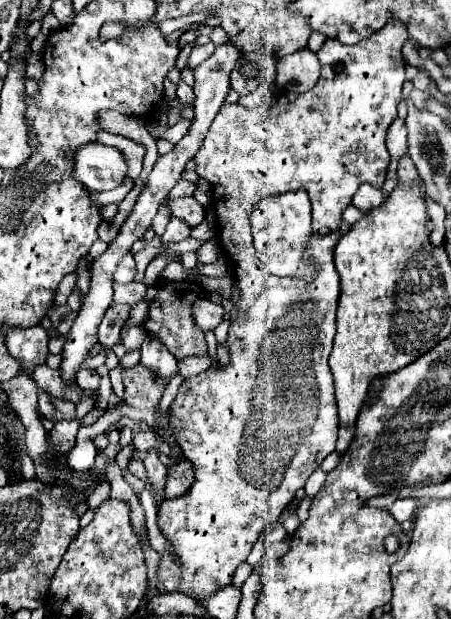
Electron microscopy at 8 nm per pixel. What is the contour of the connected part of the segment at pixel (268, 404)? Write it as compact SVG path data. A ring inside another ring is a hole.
M389 21L381 31L377 31L377 35L371 35L369 39L357 43L357 45L341 45L337 43L337 39L327 39L323 43L323 47L317 51L319 63L321 63L321 79L317 81L317 85L305 93L299 95L283 95L277 97L275 103L267 103L259 109L247 109L241 105L223 105L221 111L215 115L203 145L199 147L195 161L197 161L197 175L207 179L213 187L213 207L215 207L215 223L217 223L217 237L219 237L219 245L223 249L223 253L233 259L235 263L235 281L239 287L239 301L237 301L237 317L233 319L231 327L229 327L229 339L227 339L227 347L229 347L229 363L227 365L219 365L215 369L209 369L205 373L199 373L195 377L189 377L183 381L183 385L179 387L179 393L175 397L175 401L171 403L171 427L173 433L177 437L177 445L181 447L181 451L185 453L185 457L189 461L193 461L195 465L195 483L189 489L187 495L177 497L177 499L165 499L159 507L157 513L157 527L163 533L163 537L171 543L171 549L161 553L161 561L159 561L159 569L157 569L157 591L159 593L185 593L189 597L193 597L195 601L203 601L209 595L213 595L215 591L219 591L221 587L231 585L231 579L235 575L235 569L247 559L247 555L253 549L253 543L259 539L261 531L269 525L275 525L277 519L281 517L281 513L287 509L287 505L295 499L297 489L301 489L305 485L305 481L309 479L309 475L321 465L321 461L335 451L335 441L337 441L337 403L335 403L335 387L333 387L333 375L331 369L327 365L329 353L333 349L333 339L335 339L335 311L337 311L337 299L339 299L339 275L337 269L333 265L333 249L335 243L339 239L339 227L341 227L341 215L343 211L351 205L351 199L357 191L357 187L361 183L369 183L377 189L383 187L385 177L387 177L387 167L389 167L389 151L385 147L385 137L387 137L387 129L389 125L397 119L397 105L401 101L401 87L405 83L405 61L401 55L401 47L403 43L409 39L405 25L397 23L397 21ZM305 187L311 203L313 203L313 231L311 231L311 239L307 245L307 257L313 261L317 275L313 281L305 283L301 279L289 279L289 277L277 277L273 273L267 271L265 263L255 255L255 243L251 237L251 227L249 227L249 215L253 211L253 207L265 199L265 197L273 197L273 195L283 195L287 191ZM327 227L329 233L323 235L321 229ZM321 323L327 323L327 335L303 335L301 329L307 327L321 327Z

